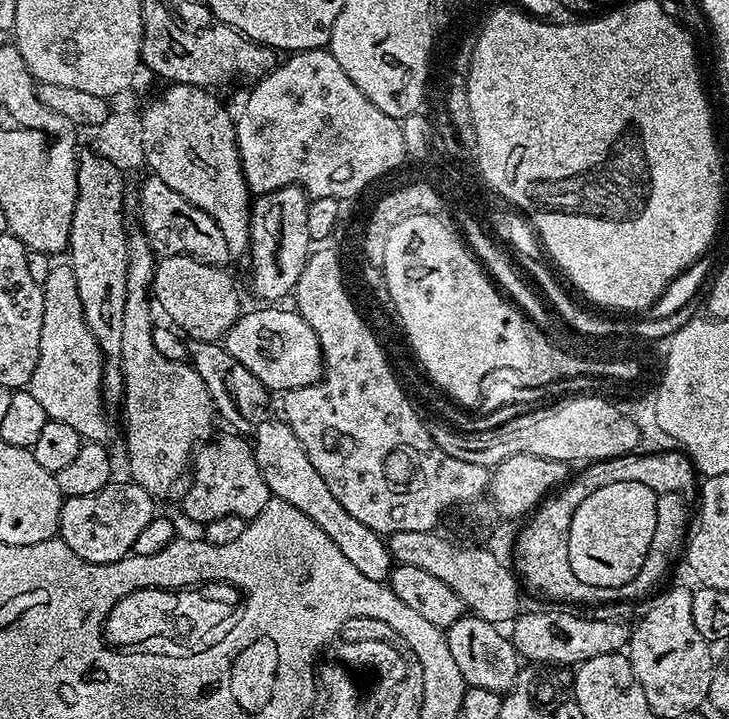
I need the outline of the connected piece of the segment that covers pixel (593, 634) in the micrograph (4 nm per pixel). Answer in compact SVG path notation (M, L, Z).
M564 610L568 612L528 612L521 611L515 620L511 621L510 639L512 645L516 648L516 655L525 661L531 662L536 666L544 666L540 664L572 664L579 665L582 660L590 658L598 658L598 654L610 654L611 652L619 652L628 643L630 628L627 623L611 620L610 622L594 622L593 620L585 620L583 615L574 613L572 610Z

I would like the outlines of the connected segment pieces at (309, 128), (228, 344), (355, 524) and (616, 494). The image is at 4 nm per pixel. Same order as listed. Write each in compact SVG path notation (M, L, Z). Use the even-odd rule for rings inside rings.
M327 47L311 48L309 52L297 52L281 59L273 72L255 81L251 88L252 93L249 94L244 109L241 110L240 116L238 112L235 117L236 145L240 151L240 165L248 183L249 193L273 192L287 184L298 184L308 193L309 197L334 198L344 202L347 201L347 196L358 195L367 184L372 184L379 176L394 171L403 160L406 160L400 121L395 120L390 114L382 114L382 110L378 110L378 106L374 106L374 102L370 102L370 98L366 98L366 94L362 94L362 90L358 90L358 86L354 86L354 82L350 82L350 74L346 74L346 70L342 70L342 66L338 66L338 58L334 58L334 54Z
M284 306L260 307L264 308L241 311L234 326L224 335L225 350L234 354L234 358L238 358L238 362L242 362L242 366L246 366L246 370L250 370L269 393L283 394L319 382L325 366L316 329L309 317L307 320L288 308L280 308Z
M266 418L259 421L255 428L256 436L252 438L253 452L269 493L275 499L289 502L314 521L326 534L328 540L334 542L338 550L341 550L342 554L366 578L385 583L394 566L394 558L385 539L343 509L342 504L318 474L318 470L315 470L314 464L310 462L309 455L302 449L297 435L290 430L283 419L267 420Z
M613 482L610 486L602 486L602 490L594 490L594 494L590 494L590 498L586 498L586 502L582 502L582 506L578 506L578 510L574 510L568 531L568 561L570 570L574 574L574 578L578 578L578 582L595 588L623 588L626 582L630 582L630 578L634 578L634 574L638 574L638 570L646 558L646 550L650 550L650 538L654 538L654 521L658 515L657 495L657 492L650 490L650 486L642 486L642 482Z

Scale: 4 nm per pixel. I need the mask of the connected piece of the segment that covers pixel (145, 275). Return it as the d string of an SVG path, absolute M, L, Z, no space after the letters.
M136 230L128 237L128 273L126 274L126 306L122 310L122 354L120 355L120 369L124 375L124 399L122 401L122 409L124 408L124 444L128 447L128 472L131 483L142 486L152 495L153 498L161 498L176 484L176 479L180 475L185 475L186 469L189 467L190 461L193 459L197 447L209 439L213 435L212 432L212 416L214 420L214 409L212 399L206 390L206 382L202 382L202 378L192 367L191 363L182 360L171 360L162 354L158 354L158 350L154 347L154 338L152 337L152 329L154 327L154 319L152 320L152 308L154 312L154 296L152 293L152 279L156 273L158 260L152 250L152 245L148 242L148 237L143 231Z

